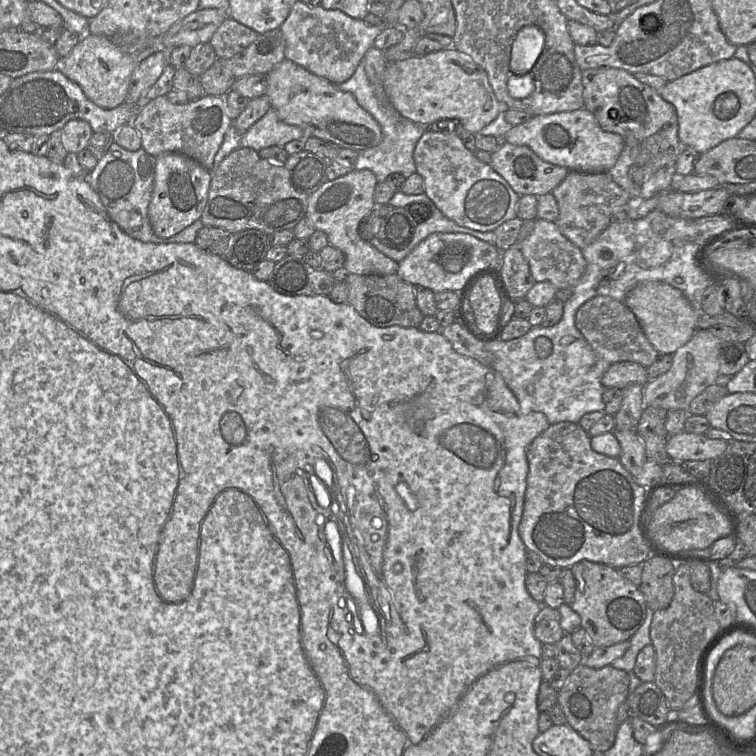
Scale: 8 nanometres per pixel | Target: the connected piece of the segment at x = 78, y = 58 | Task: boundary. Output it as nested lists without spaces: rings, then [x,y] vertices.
[[[87,33],[61,60],[56,69],[61,70],[67,78],[77,83],[94,104],[112,109],[126,101],[130,77],[136,66],[132,54],[124,51],[113,40]]]

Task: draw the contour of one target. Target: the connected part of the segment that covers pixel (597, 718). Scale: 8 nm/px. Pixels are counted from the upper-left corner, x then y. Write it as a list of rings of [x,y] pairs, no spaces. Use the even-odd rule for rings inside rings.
[[[578,665],[571,671],[564,686],[558,691],[557,701],[566,717],[566,724],[579,733],[592,746],[593,751],[606,752],[616,738],[617,711],[629,696],[629,673],[611,665],[591,668]]]

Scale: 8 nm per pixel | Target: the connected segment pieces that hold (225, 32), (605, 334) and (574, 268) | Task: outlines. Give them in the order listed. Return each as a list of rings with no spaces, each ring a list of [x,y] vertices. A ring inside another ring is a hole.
[[[228,17],[215,31],[209,43],[218,59],[227,59],[242,52],[258,35],[256,31]]]
[[[596,296],[585,302],[576,312],[575,325],[596,354],[610,364],[627,361],[648,368],[659,356],[632,311],[624,302],[609,296]]]
[[[535,219],[531,233],[519,242],[518,248],[528,261],[536,282],[548,281],[558,289],[573,288],[585,272],[586,260],[582,250],[560,232],[555,222]]]

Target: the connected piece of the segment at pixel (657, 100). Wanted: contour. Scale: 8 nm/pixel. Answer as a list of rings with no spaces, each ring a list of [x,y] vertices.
[[[601,67],[583,70],[582,84],[584,108],[596,117],[604,131],[618,134],[624,141],[617,162],[607,172],[609,176],[631,199],[649,199],[668,191],[676,176],[677,159],[687,149],[678,137],[678,120],[674,106],[665,101],[655,89],[637,80],[634,74],[622,69]]]

